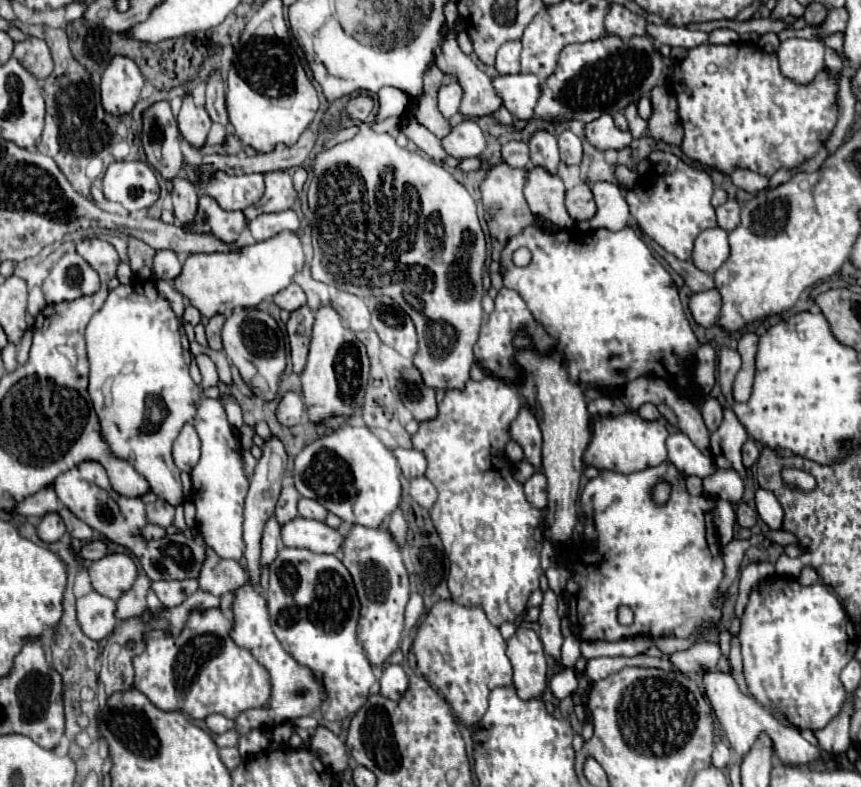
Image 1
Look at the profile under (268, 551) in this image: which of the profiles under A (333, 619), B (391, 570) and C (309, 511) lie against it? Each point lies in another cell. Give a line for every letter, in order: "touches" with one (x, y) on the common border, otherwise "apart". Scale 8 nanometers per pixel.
A: touches (275, 557)
B: apart
C: apart

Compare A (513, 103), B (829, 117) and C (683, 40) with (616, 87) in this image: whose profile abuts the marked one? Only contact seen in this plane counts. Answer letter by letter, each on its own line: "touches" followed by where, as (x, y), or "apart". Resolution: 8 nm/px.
A: touches (537, 99)
B: touches (672, 72)
C: touches (651, 36)

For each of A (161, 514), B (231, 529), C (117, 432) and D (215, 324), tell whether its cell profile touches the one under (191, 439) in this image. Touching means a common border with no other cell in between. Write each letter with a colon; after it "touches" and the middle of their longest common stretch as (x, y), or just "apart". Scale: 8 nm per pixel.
A: apart
B: touches (199, 446)
C: touches (172, 444)
D: apart

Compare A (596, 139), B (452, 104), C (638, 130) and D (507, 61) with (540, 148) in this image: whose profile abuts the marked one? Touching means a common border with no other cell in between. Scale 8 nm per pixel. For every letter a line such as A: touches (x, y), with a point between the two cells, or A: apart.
A: apart
B: apart
C: apart
D: apart

